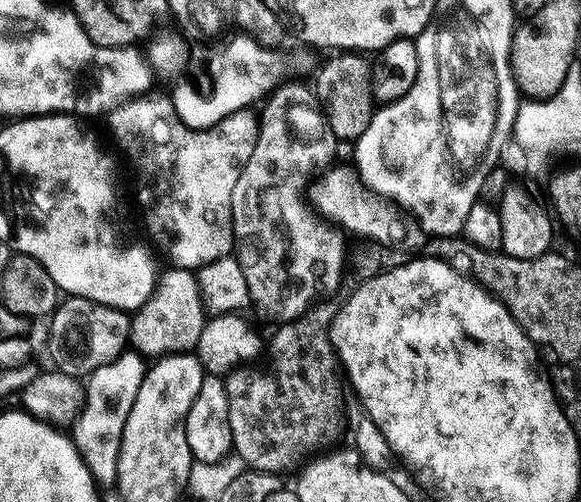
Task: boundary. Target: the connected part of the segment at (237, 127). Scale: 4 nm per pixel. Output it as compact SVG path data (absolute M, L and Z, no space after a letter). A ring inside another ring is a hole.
M137 96L130 102L124 102L107 115L106 121L121 152L136 169L140 202L148 213L149 226L158 234L163 230L168 233L169 263L183 270L195 271L210 264L210 260L225 257L233 249L232 189L234 184L238 184L244 162L250 160L250 152L254 152L258 120L253 113L241 112L226 116L208 130L191 130L182 124L171 101L151 102L150 99L148 96Z

